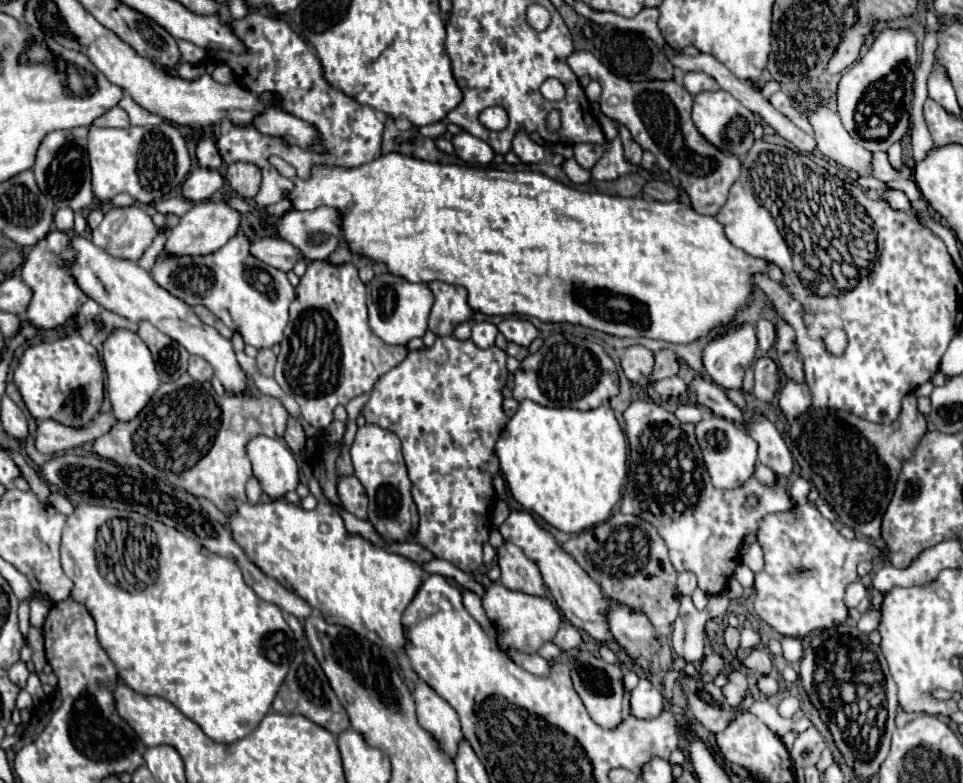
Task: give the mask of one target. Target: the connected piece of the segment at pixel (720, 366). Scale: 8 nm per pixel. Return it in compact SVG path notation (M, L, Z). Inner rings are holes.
M744 324L738 330L728 330L704 348L704 368L718 386L742 388L744 372L754 364L756 354L756 332L750 324Z

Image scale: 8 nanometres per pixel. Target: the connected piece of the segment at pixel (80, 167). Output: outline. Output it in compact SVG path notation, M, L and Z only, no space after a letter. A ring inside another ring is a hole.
M88 128L50 132L38 148L36 164L34 164L36 184L42 190L42 194L56 204L56 208L72 208L74 212L80 212L88 208L94 200L90 164L86 156L86 134L88 134Z

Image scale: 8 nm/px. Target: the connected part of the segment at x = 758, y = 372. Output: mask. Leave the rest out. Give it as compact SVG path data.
M760 356L754 364L754 396L760 402L770 402L780 386L780 376L778 376L778 366L770 356Z

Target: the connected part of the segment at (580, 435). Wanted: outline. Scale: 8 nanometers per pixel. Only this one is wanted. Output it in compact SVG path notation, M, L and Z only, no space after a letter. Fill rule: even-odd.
M522 400L496 444L496 454L500 458L502 476L522 508L544 518L548 524L562 532L578 534L608 520L614 504L620 500L622 484L626 478L628 444L608 404L582 412L574 408L548 408L532 400Z

